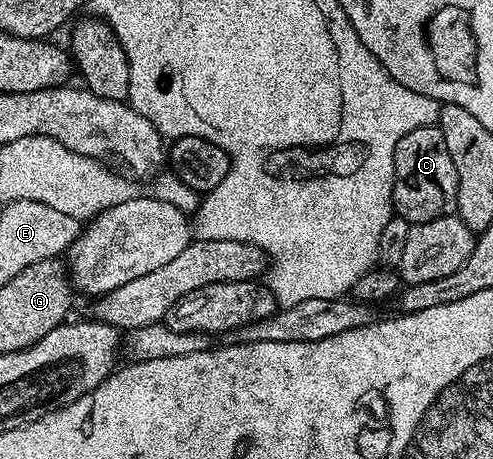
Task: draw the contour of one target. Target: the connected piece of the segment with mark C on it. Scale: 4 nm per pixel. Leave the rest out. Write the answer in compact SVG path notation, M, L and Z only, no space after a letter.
M439 126L406 133L392 152L392 206L395 214L410 224L425 223L453 214L457 201L458 169L454 169L454 157L450 157L450 149L446 149L446 137L442 137Z

